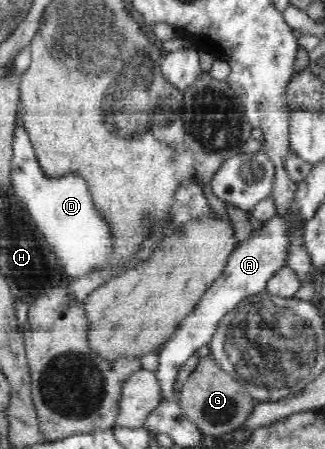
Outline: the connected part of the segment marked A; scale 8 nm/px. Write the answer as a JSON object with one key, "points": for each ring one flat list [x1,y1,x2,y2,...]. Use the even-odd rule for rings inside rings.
{"points":[[278,211,268,220,262,222,261,229,253,229,252,235,249,239,239,241,237,246,230,252,228,263,224,270,222,270,221,277,209,287,204,297,202,297,198,307,184,319,181,323,181,327,175,333,172,339,161,349,159,354,159,367,157,372,158,382,160,382,161,388,161,400,167,399,167,401,175,401,179,403,179,399,174,396,175,381,178,379,178,373,180,373,180,367,185,365,186,361,190,357,194,356,196,350,210,344,214,333,218,330,218,323,230,310,234,309,240,301,247,297,256,295,262,290,266,289,267,281,278,271,286,266,286,245,289,240,290,222,283,221,282,216,278,214]]}

